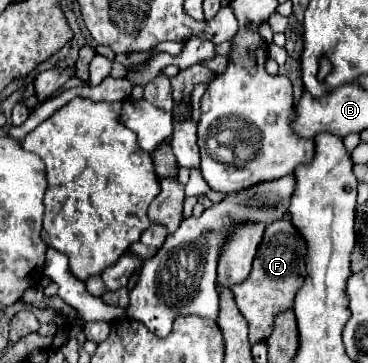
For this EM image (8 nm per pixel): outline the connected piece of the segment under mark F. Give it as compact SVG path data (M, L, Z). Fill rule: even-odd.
M290 217L274 221L266 227L264 239L258 245L258 253L252 265L252 275L248 277L248 281L232 287L236 307L248 321L248 327L250 327L248 339L252 345L272 335L274 319L278 313L292 311L294 297L306 279L306 251L308 251L306 239L294 227Z

